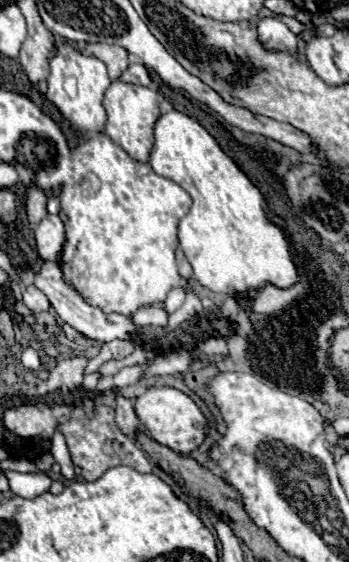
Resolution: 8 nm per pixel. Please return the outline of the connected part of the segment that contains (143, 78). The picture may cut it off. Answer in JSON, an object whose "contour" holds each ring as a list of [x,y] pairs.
{"contour":[[[132,63],[124,75],[120,77],[120,81],[126,81],[126,83],[136,83],[136,85],[144,85],[144,87],[154,87],[150,75],[148,75],[148,69],[142,65],[142,63]]]}

